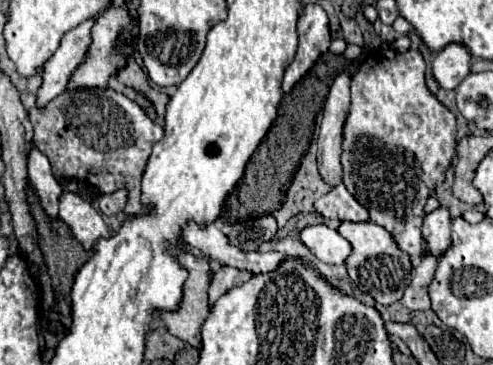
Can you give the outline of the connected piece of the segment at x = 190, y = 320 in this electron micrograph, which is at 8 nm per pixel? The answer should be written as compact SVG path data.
M179 252L177 254L177 262L189 272L185 284L183 284L183 298L179 302L179 310L175 312L169 312L169 310L159 310L159 318L161 322L167 326L167 330L189 342L193 348L199 348L201 346L201 326L207 318L207 288L209 288L209 260L207 258L201 258L201 256L193 256L191 252Z

